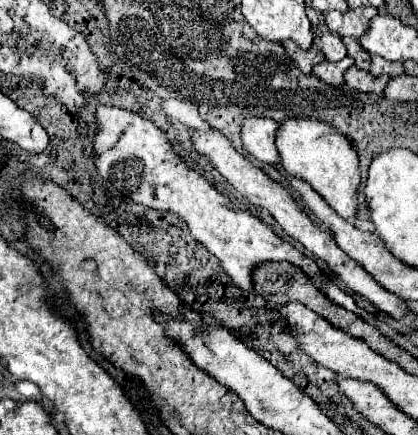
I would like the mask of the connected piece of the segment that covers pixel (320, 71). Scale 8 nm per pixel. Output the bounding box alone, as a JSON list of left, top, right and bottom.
[313,57,353,87]

